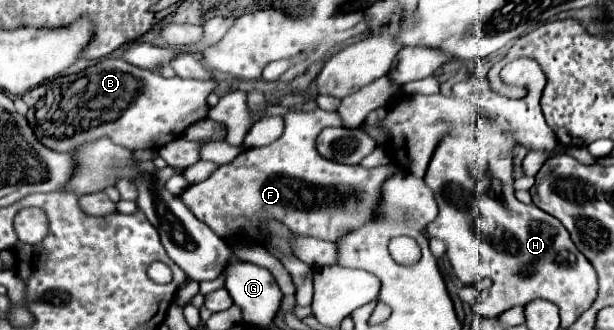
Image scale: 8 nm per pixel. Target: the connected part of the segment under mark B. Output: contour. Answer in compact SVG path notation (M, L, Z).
M106 58L96 66L90 66L72 76L60 76L48 84L42 84L22 96L28 104L28 122L34 128L38 140L58 152L72 152L76 146L96 140L100 136L110 136L116 144L124 144L130 150L160 150L164 144L180 138L180 134L194 122L204 120L208 112L206 98L218 88L216 80L184 80L184 78L164 78L158 72L150 72L132 66L124 60Z

